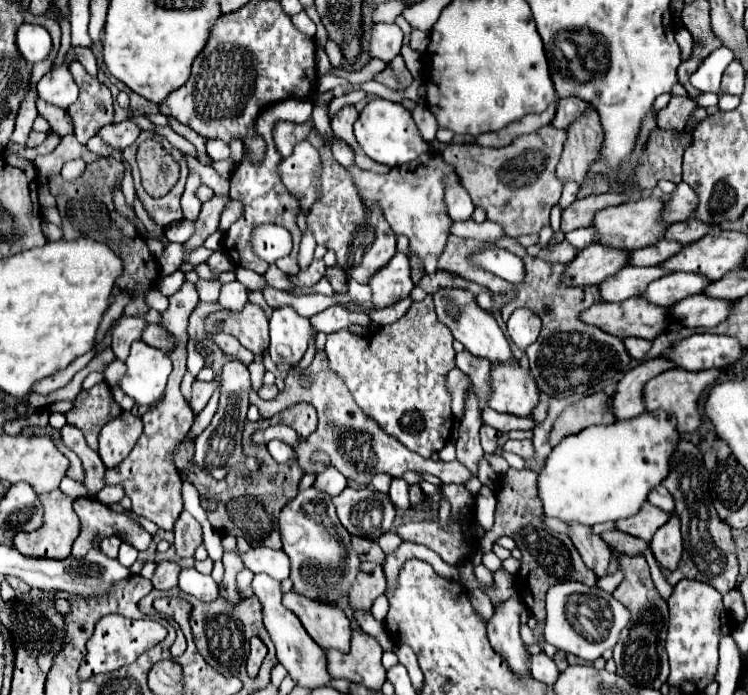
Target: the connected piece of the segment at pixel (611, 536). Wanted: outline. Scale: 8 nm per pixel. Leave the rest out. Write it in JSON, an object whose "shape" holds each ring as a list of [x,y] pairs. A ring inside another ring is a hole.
{"shape":[[[607,531],[601,535],[601,539],[615,551],[621,551],[625,555],[641,555],[649,545],[643,539],[637,539],[633,535],[621,533],[621,531]]]}

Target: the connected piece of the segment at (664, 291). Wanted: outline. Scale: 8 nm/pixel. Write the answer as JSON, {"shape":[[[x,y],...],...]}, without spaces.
{"shape":[[[671,273],[651,283],[645,291],[645,299],[661,307],[673,307],[683,297],[703,293],[707,285],[711,285],[711,279],[701,273]]]}

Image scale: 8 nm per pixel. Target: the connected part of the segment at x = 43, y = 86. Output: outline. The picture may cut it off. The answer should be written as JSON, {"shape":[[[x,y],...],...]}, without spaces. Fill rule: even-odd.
{"shape":[[[61,63],[57,67],[53,67],[51,71],[47,71],[41,81],[37,83],[37,93],[39,99],[57,105],[57,107],[69,107],[73,101],[77,101],[79,95],[79,87],[73,81],[73,75],[69,71],[67,63]]]}

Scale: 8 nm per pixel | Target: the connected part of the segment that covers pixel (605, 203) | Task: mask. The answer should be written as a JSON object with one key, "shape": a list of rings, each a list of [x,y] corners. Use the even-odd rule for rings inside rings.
{"shape":[[[603,193],[603,195],[591,195],[585,199],[577,199],[563,211],[561,231],[569,233],[579,227],[589,227],[589,225],[593,225],[597,211],[601,211],[605,207],[621,205],[625,201],[629,201],[629,197],[625,193]]]}

